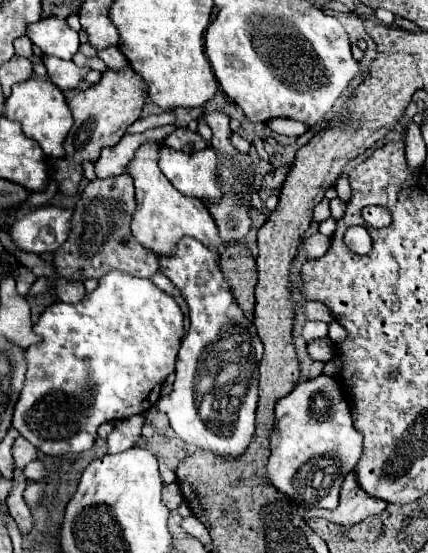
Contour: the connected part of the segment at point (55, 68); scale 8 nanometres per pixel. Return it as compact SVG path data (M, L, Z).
M42 56L42 60L44 60L44 66L48 70L50 80L60 90L76 88L88 72L88 68L78 68L72 60L60 60L60 58L54 58L54 56Z

